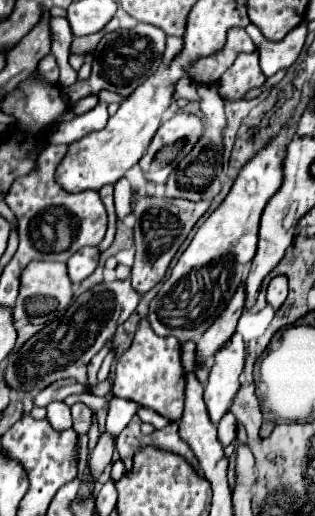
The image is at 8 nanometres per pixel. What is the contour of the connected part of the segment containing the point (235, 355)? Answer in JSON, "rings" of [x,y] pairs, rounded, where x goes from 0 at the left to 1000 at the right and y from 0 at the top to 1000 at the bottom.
{"rings":[[[756,643],[679,690],[667,736],[648,752],[648,779],[673,822],[692,822],[737,787],[737,775],[756,760],[756,729],[775,709],[775,690],[781,678]]]}

